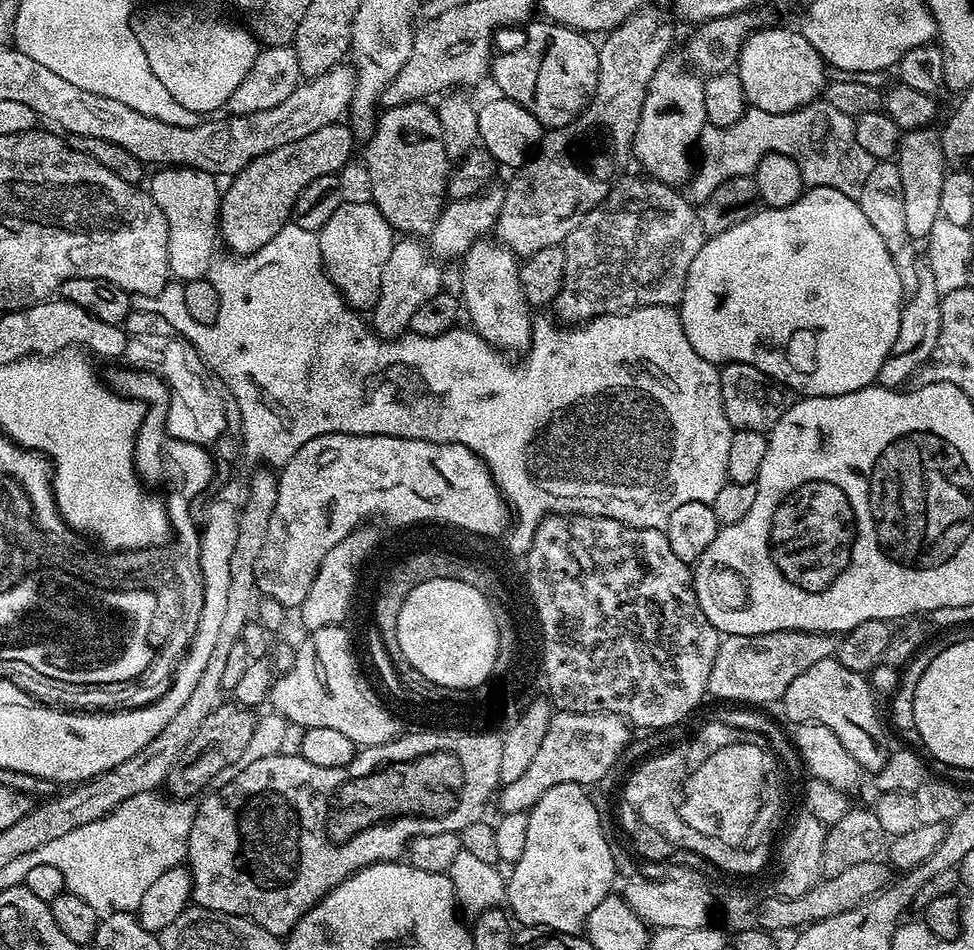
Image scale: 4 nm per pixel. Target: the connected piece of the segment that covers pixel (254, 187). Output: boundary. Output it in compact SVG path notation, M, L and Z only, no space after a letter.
M347 123L322 126L322 130L314 130L314 134L298 138L298 142L278 146L278 150L254 158L254 162L231 177L229 184L232 185L223 189L220 198L219 239L228 247L225 249L237 256L246 256L266 246L266 242L289 223L298 194L302 194L314 178L334 176L341 171L339 168L352 156L352 143L354 137Z

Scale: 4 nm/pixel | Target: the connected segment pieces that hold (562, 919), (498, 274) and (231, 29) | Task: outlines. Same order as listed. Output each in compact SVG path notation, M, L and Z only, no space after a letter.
M562 782L558 786L550 786L550 790L543 792L536 805L527 811L526 848L522 850L522 858L511 865L512 877L509 875L506 880L506 904L511 915L521 920L521 925L554 932L579 933L590 910L594 910L594 906L598 906L598 902L602 902L602 898L613 891L616 860L604 837L600 812L595 802L584 792L587 792L585 785Z
M481 238L472 243L461 264L459 295L472 331L501 353L523 353L532 342L534 312L520 285L516 254L495 239Z
M160 8L145 16L137 15L132 29L138 38L138 46L142 46L142 54L146 54L146 62L150 62L150 70L154 70L154 78L158 78L158 82L162 82L162 86L166 86L170 95L181 106L186 106L186 110L208 114L211 108L223 109L227 105L230 94L234 94L238 82L250 74L250 66L254 66L256 56L262 50L247 27L237 24L220 16L211 16L204 8Z

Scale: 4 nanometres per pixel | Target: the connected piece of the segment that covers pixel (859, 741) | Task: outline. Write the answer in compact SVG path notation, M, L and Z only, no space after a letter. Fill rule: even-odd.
M834 658L826 659L810 666L794 678L782 699L784 712L792 719L793 725L802 722L818 722L834 734L854 754L865 773L875 774L886 766L889 745L884 745L884 728L880 725L880 716L876 713L876 700L872 697L872 688L865 677L854 670L846 670Z

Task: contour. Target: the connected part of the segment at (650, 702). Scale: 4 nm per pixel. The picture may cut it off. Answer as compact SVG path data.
M549 514L538 527L529 546L526 559L528 559L528 592L533 607L536 608L536 616L540 624L540 634L542 637L542 680L548 683L547 699L561 712L612 712L616 716L622 716L628 721L629 725L640 728L668 728L671 724L680 724L700 703L709 695L708 679L710 678L711 667L714 666L715 655L718 654L719 644L722 633L708 621L706 614L702 614L702 606L696 597L694 587L694 572L689 565L682 562L682 558L677 558L674 550L670 550L670 542L667 535L658 528L635 528L629 524L624 524L620 520L611 520L609 516L582 516L579 514Z

